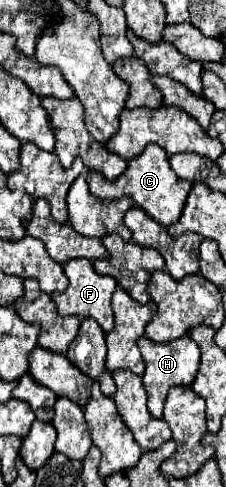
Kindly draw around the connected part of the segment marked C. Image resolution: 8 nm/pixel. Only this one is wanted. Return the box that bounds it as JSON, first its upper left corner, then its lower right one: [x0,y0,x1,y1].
[87,144,193,226]

